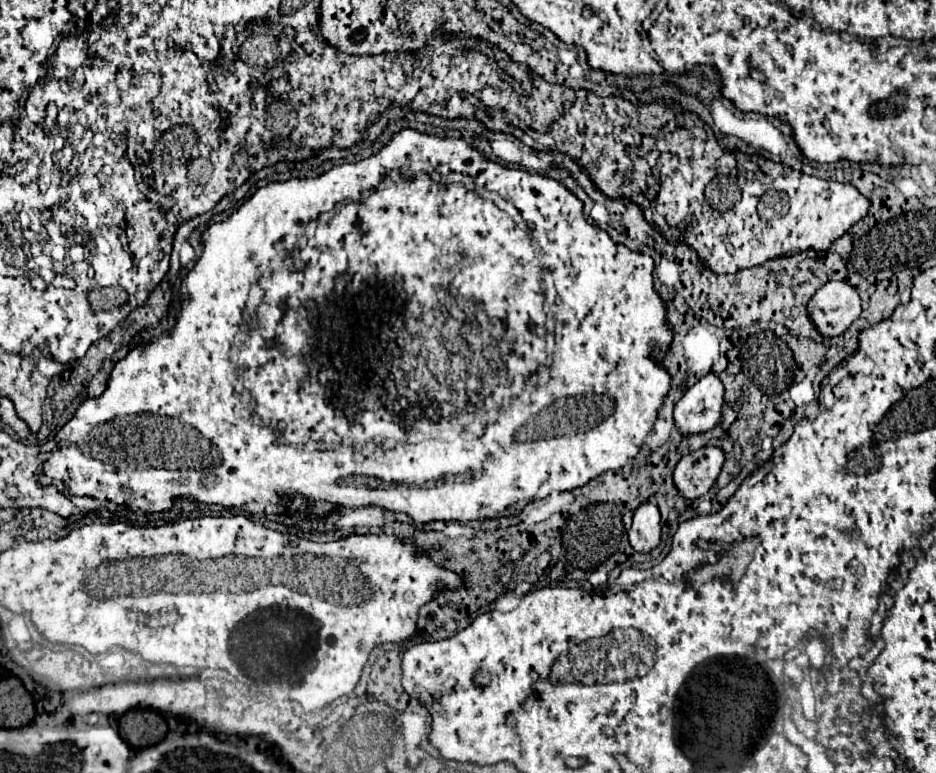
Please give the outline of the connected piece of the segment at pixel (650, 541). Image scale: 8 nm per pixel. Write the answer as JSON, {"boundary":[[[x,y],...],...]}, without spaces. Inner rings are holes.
{"boundary":[[[643,503],[635,515],[629,529],[629,543],[639,553],[653,551],[661,541],[661,515],[651,503]]]}

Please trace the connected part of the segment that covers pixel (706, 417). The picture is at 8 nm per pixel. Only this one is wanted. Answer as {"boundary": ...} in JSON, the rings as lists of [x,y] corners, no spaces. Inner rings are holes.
{"boundary":[[[713,373],[699,379],[675,403],[673,419],[681,435],[699,435],[711,431],[721,419],[723,383]]]}

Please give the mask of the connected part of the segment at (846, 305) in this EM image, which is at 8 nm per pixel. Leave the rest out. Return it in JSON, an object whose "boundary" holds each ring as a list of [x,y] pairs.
{"boundary":[[[829,281],[811,297],[807,313],[821,337],[837,337],[861,315],[861,299],[853,287]]]}

